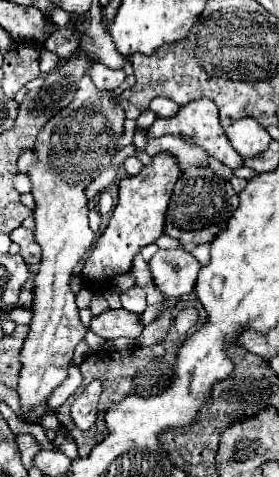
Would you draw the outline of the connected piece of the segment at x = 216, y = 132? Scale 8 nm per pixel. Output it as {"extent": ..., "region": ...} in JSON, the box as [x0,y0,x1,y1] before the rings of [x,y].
{"extent":[148,98,242,168],"region":[[[200,98],[200,100],[192,100],[186,106],[182,106],[178,110],[176,116],[170,118],[156,118],[156,122],[148,128],[148,138],[154,136],[164,136],[164,134],[188,134],[192,136],[206,152],[208,156],[214,156],[216,160],[220,160],[222,164],[226,164],[228,168],[238,168],[242,166],[242,156],[236,154],[236,150],[230,146],[228,136],[224,132],[224,128],[220,126],[220,116],[218,116],[218,108],[212,100],[208,98]]]}

